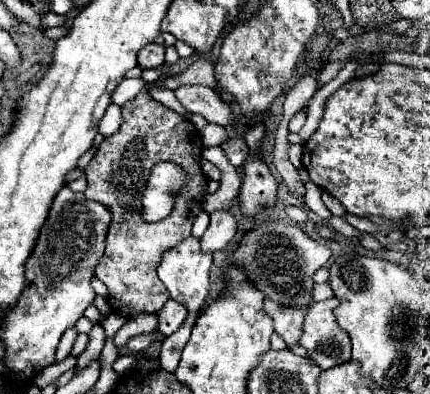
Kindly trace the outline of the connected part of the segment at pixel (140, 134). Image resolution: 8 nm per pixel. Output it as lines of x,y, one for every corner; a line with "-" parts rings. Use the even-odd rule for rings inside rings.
147,89
139,91
137,97
125,103
121,109
121,129
115,135
105,137
93,161
85,167
85,197
105,205
113,217
105,239
105,253
95,267
95,275
109,289
107,301
113,313
131,319
141,313
157,313
169,299
165,285
157,277
157,265
161,263
165,251
189,237
191,225
197,213
201,213
203,209
203,199
207,195
207,179
199,165
203,151
201,135
191,121
171,111
163,103
155,101
-
159,161
179,163
189,173
189,183
179,197
181,203
175,205
169,217
157,223
145,223
141,201
149,173

